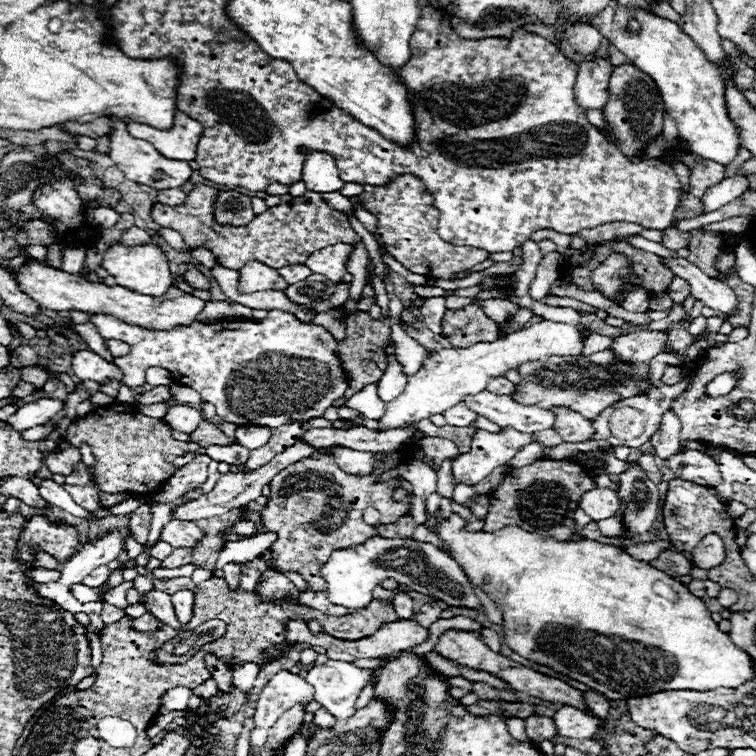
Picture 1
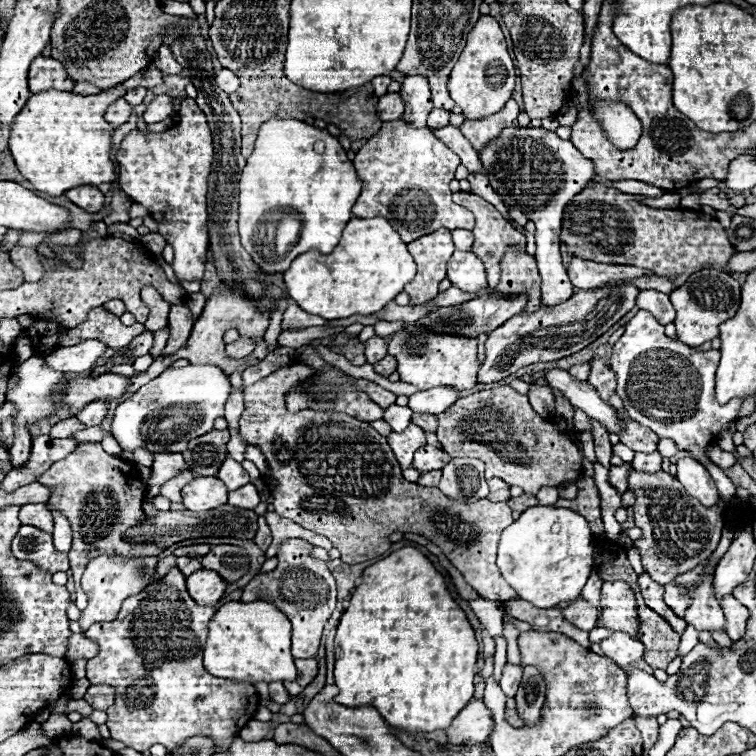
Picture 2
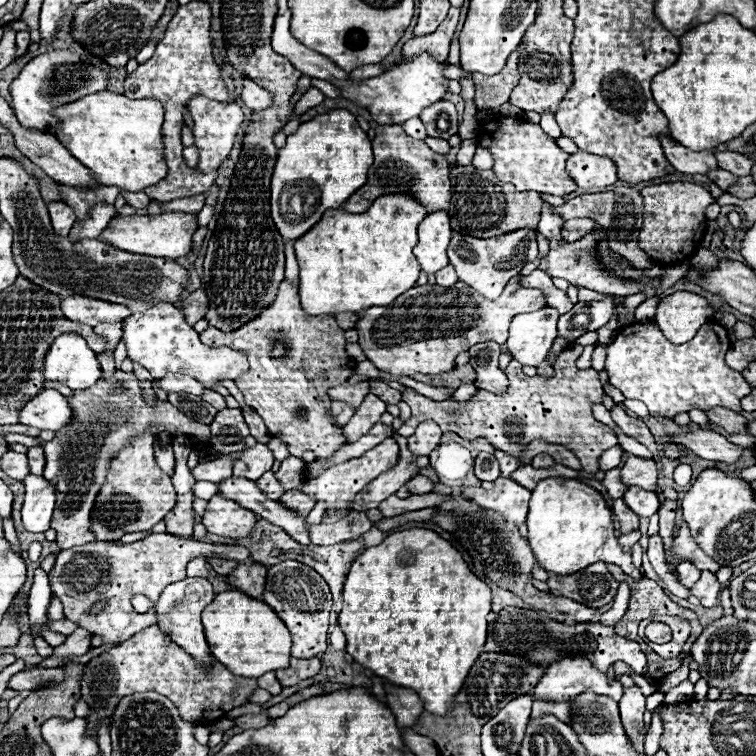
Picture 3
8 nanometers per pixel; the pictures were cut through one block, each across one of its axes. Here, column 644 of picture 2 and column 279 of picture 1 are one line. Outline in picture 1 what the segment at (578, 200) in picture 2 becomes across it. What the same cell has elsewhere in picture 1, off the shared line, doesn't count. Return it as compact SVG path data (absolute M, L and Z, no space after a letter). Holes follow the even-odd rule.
M196 184L192 192L188 192L186 202L180 206L166 206L160 202L152 204L152 220L162 228L172 228L182 234L184 242L190 248L206 246L214 256L216 262L224 268L240 270L248 260L258 260L270 268L282 268L288 264L304 264L310 254L320 248L332 244L356 244L360 238L352 230L348 216L342 212L332 210L324 200L322 194L306 192L300 198L292 198L288 194L282 196L282 204L268 208L266 212L254 216L254 220L246 226L220 226L214 222L212 204L218 190Z

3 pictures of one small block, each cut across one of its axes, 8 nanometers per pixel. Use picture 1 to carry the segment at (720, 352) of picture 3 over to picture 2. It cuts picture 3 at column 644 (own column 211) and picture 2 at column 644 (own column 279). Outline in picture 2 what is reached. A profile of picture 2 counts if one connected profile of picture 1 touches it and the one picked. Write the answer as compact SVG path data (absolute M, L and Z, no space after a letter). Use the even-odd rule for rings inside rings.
M646 310L626 324L624 336L614 344L610 354L610 368L618 380L618 396L624 402L624 410L632 420L650 428L660 438L670 438L680 450L692 452L694 458L706 467L724 501L735 496L736 488L724 473L709 458L704 456L708 442L720 434L722 426L738 418L742 400L732 398L726 404L716 402L714 374L718 368L720 350L698 352L682 342L670 340L664 334L664 326Z

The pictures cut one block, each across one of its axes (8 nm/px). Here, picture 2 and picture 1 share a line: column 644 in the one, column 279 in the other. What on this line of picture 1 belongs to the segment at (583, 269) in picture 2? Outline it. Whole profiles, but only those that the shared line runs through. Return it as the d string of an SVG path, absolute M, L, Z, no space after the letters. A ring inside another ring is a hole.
M284 266L284 268L278 270L278 274L280 274L288 284L296 284L296 282L300 282L300 280L306 280L306 278L312 274L312 270L310 270L308 266Z

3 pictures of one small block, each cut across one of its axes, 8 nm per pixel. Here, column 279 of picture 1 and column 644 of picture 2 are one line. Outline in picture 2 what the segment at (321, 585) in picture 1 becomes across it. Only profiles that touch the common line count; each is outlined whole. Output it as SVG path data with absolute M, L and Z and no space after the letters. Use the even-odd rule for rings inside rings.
M630 470L628 488L636 494L634 508L634 522L644 532L640 540L634 544L640 548L644 570L652 576L654 582L668 584L676 576L690 572L702 560L710 558L720 542L720 532L724 528L724 502L720 506L700 506L696 498L688 496L684 486L668 472L660 470L656 474L636 474Z

